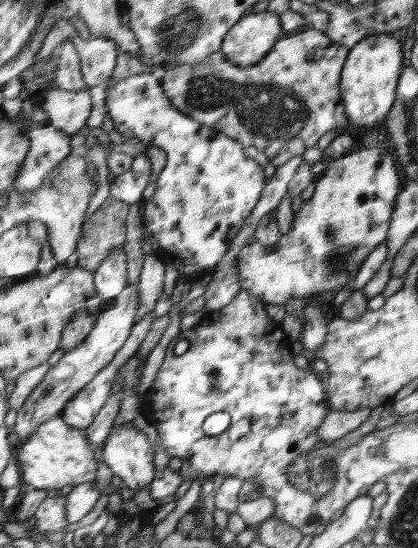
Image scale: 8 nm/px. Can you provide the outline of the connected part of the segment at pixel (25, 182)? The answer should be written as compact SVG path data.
M50 124L33 126L30 138L31 152L16 180L16 188L22 194L40 190L48 178L48 172L75 153L70 144L72 135Z

